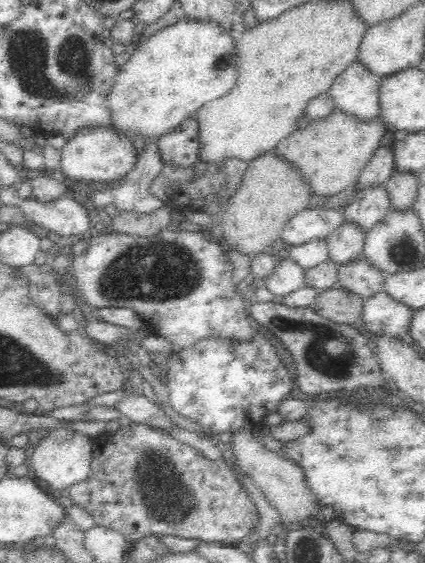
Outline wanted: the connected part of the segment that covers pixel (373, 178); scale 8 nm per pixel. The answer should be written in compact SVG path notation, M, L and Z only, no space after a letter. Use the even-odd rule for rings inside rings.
M390 134L377 151L372 155L370 162L360 174L359 182L354 188L364 187L376 183L386 184L396 170L395 143L401 135Z

